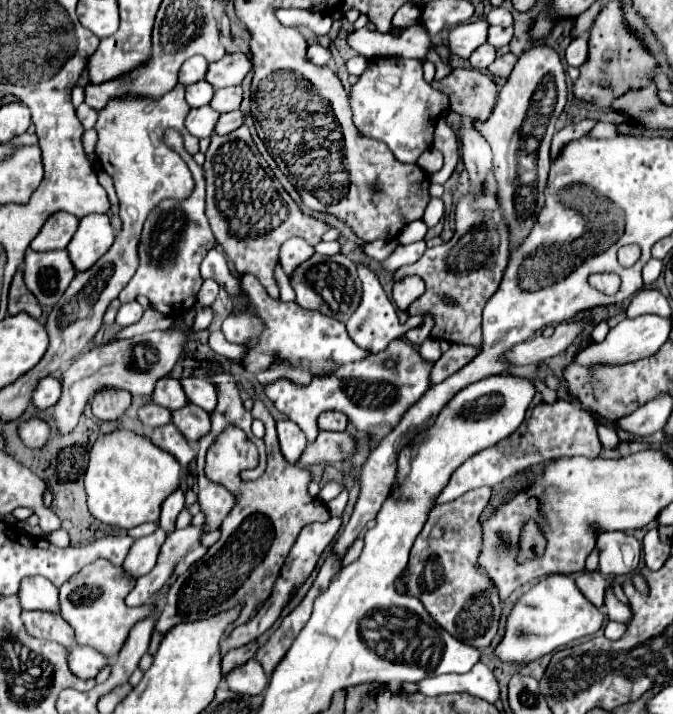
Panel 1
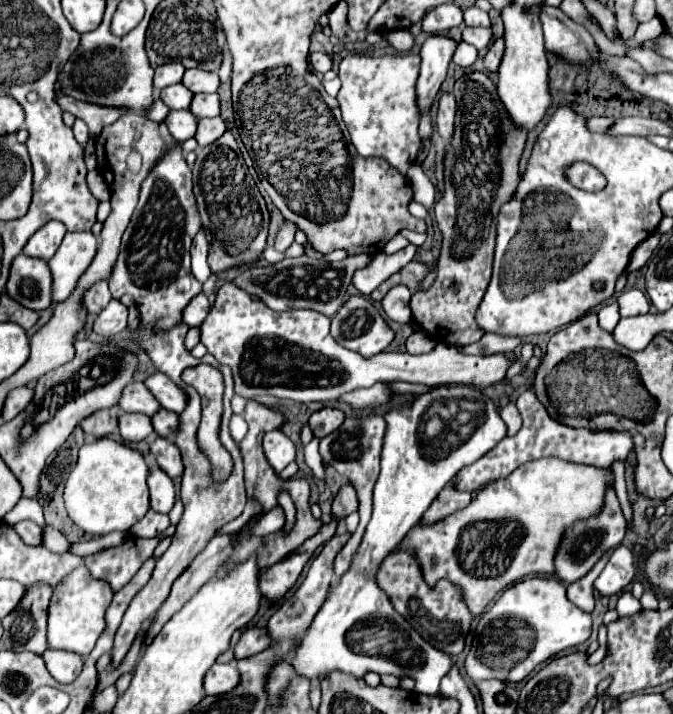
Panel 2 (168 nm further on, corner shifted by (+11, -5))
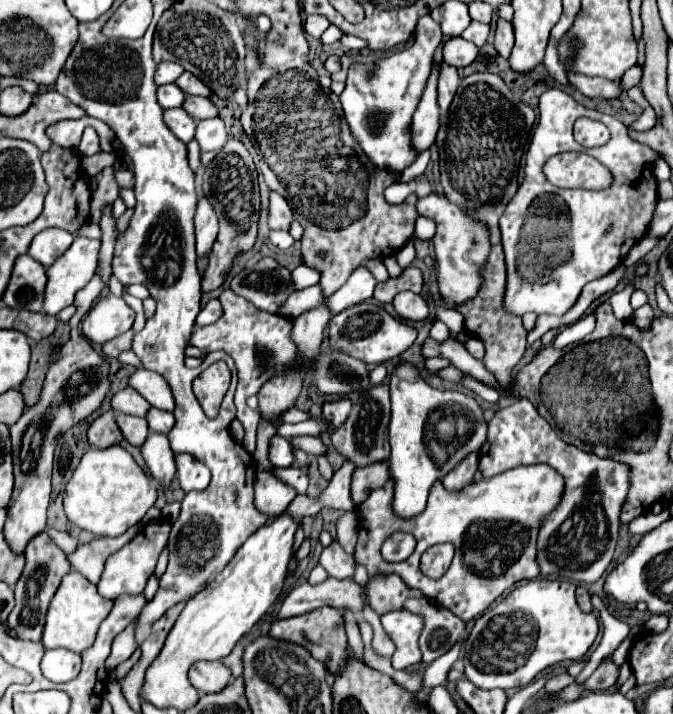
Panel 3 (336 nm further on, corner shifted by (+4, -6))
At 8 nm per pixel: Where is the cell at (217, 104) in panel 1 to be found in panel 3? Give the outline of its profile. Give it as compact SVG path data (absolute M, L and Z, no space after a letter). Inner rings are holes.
M185 96L185 102L181 106L193 120L203 120L203 118L215 118L217 108L209 98L201 96Z

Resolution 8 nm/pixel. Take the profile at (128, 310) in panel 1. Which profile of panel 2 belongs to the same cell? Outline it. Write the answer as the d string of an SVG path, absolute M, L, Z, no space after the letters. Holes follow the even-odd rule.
M112 299L108 307L96 317L94 331L102 337L114 337L126 329L126 317L128 317L128 309L118 299Z

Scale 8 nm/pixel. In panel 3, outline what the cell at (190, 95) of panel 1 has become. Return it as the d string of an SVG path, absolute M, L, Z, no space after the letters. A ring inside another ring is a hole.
M165 84L157 88L157 102L159 106L163 106L163 110L177 108L183 104L183 100L185 100L185 94L175 84Z

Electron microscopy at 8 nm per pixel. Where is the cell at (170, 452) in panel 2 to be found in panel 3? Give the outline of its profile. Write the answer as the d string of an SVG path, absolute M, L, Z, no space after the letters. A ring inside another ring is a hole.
M177 454L175 462L177 462L177 478L185 494L191 490L207 488L207 484L211 482L211 470L205 464L201 464L189 454Z

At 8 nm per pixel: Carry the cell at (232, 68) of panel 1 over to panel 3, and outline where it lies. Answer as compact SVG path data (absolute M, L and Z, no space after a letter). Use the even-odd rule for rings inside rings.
M183 72L179 76L179 80L175 80L175 84L185 92L185 94L193 94L193 96L209 96L211 90L199 80L195 78L191 72Z

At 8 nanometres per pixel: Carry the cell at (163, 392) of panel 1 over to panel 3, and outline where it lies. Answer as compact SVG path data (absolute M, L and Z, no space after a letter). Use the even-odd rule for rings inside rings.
M123 388L123 390L119 390L119 392L111 398L111 408L113 408L115 412L121 412L121 414L145 416L151 406L149 406L147 400L143 400L143 396L139 396L139 392L135 392L133 388Z

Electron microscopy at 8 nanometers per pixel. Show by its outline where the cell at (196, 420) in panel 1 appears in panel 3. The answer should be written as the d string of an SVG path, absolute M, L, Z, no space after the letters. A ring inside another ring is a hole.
M151 408L145 418L149 422L149 428L153 432L159 432L159 434L167 434L171 430L171 426L175 424L173 414L165 412L165 410L159 410L159 408Z

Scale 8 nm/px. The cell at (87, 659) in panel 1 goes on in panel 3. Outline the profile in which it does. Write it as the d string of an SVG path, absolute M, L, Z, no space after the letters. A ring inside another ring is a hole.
M45 650L41 672L51 682L69 682L81 670L81 656L71 650Z

